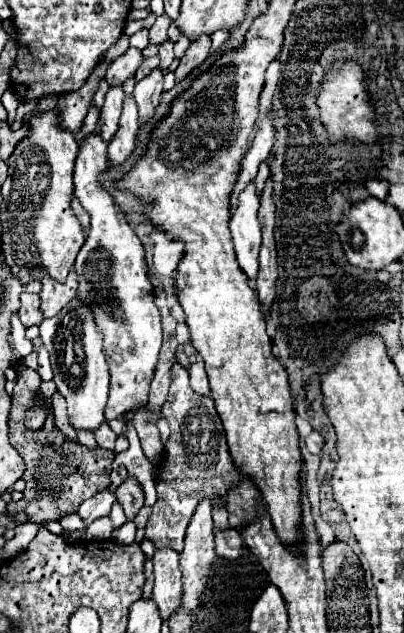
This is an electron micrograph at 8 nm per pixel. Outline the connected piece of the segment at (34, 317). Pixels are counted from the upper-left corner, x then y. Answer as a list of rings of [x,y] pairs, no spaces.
[[[22,293],[20,295],[20,321],[24,327],[32,327],[32,325],[40,325],[42,323],[42,313],[40,313],[40,297],[32,295],[32,293]]]

